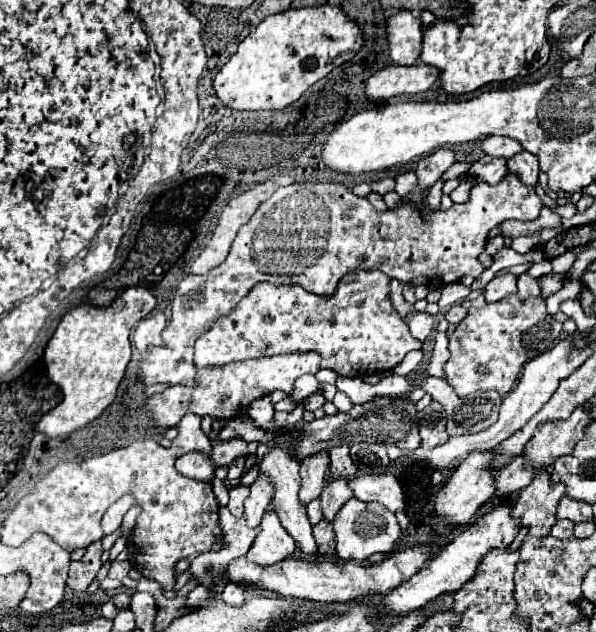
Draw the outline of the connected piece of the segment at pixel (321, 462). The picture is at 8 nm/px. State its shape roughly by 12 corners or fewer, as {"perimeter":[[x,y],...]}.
{"perimeter":[[326,451],[300,463],[300,501],[310,503],[324,487]]}

